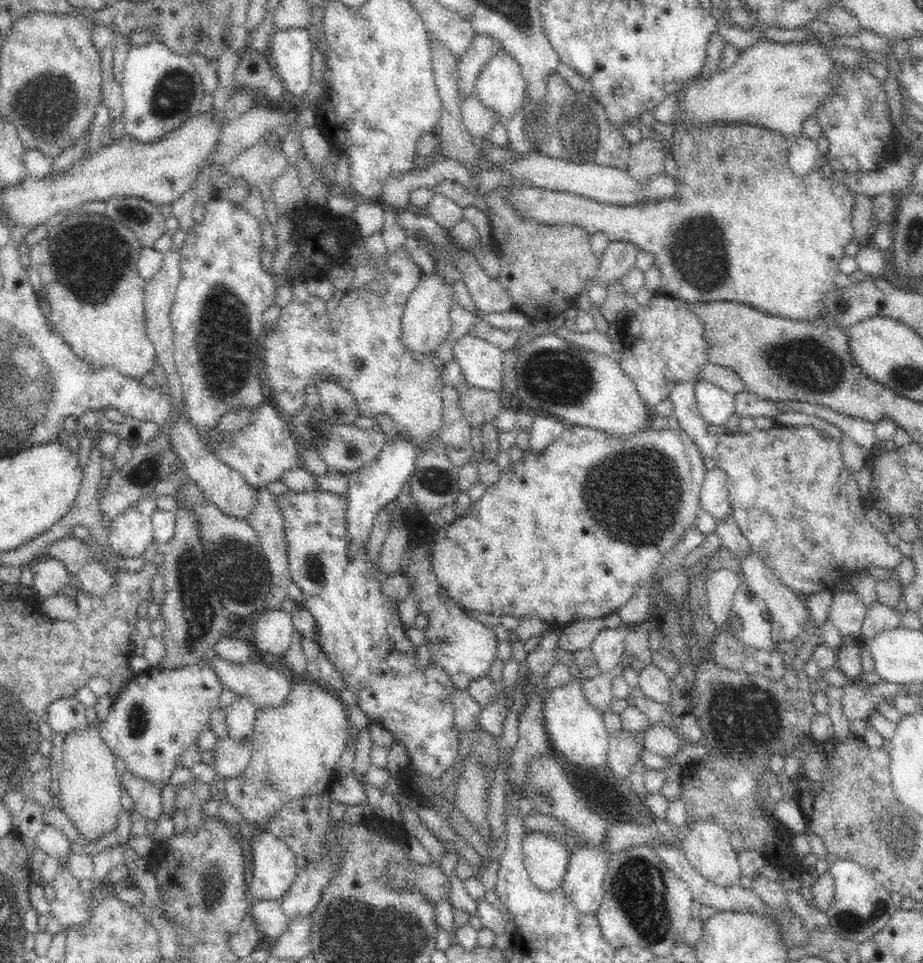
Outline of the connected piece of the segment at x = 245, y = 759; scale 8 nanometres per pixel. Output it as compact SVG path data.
M251 736L242 740L218 739L213 747L217 777L230 779L240 776L250 762L251 746Z

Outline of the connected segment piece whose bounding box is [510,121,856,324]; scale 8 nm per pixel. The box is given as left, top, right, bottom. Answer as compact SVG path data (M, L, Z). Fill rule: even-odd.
M676 123L674 138L671 142L669 154L672 155L677 166L675 179L675 193L661 201L644 199L635 203L625 205L613 205L601 203L597 200L590 200L583 196L574 195L568 192L550 192L542 188L520 188L512 187L510 197L512 203L528 217L540 223L550 224L573 224L584 226L584 229L592 236L594 233L604 233L610 241L628 241L640 247L644 252L652 252L655 255L654 265L659 265L662 272L661 288L665 294L673 298L679 298L686 303L707 303L712 301L736 302L755 308L768 316L779 316L792 322L816 322L826 315L824 298L832 292L839 290L836 280L840 276L840 262L846 256L846 246L854 241L852 213L855 203L855 195L846 187L833 183L830 176L825 176L815 167L812 171L796 175L789 165L790 140L778 132L764 129L761 126L742 123Z

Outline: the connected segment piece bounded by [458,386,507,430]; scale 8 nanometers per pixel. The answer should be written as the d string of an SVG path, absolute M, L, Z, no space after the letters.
M470 386L458 388L462 409L467 422L479 430L479 424L494 422L496 416L507 405L504 400L492 393Z

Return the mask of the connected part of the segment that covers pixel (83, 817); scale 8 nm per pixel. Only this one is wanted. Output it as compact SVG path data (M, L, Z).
M96 720L94 723L86 722L82 726L73 728L65 734L63 755L61 758L61 772L58 777L58 797L60 797L62 805L64 805L64 814L89 842L93 842L100 836L114 831L119 821L119 814L123 810L123 788L121 785L121 776L116 772L116 756L112 753L110 747L104 743L104 739L100 735L100 728L100 721Z

